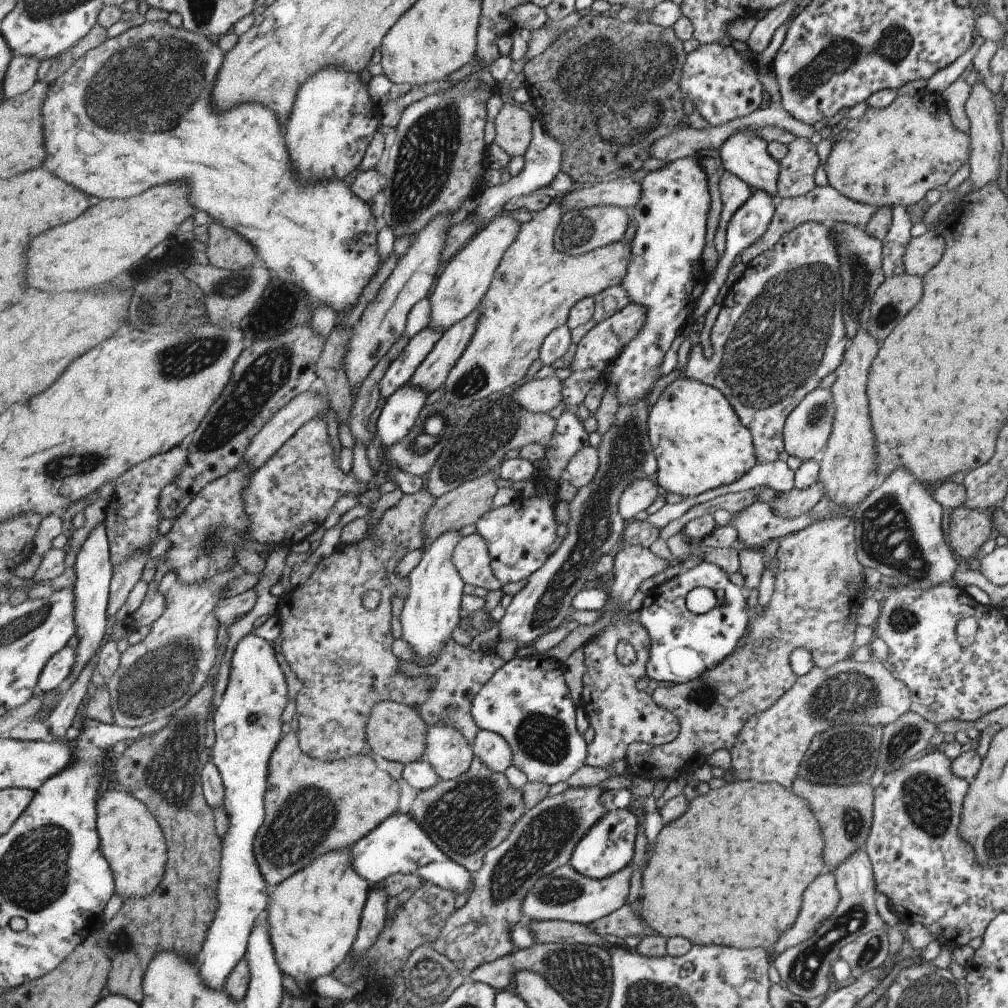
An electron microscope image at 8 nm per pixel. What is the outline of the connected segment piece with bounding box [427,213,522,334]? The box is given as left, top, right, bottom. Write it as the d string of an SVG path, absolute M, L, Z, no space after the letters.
M501 214L482 226L479 232L456 254L455 258L442 269L429 296L431 321L427 327L433 327L445 334L447 329L453 328L479 308L490 289L505 253L515 242L521 230L522 223L519 222L516 214Z

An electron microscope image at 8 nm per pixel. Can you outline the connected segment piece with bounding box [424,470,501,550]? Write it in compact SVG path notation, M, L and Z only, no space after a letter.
M499 470L485 473L483 476L463 482L459 488L437 498L435 506L429 511L424 522L424 531L428 536L427 546L424 550L427 550L434 540L437 540L441 534L445 534L448 530L461 529L473 522L477 523L482 516L485 516L485 513L493 508L493 498L497 496L497 490L499 490L499 486L497 486L499 477L501 478Z

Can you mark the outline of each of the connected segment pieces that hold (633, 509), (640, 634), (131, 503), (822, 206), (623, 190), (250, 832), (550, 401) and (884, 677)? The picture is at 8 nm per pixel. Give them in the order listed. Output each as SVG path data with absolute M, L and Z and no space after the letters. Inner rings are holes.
M655 478L639 479L631 483L622 494L618 506L620 513L625 520L633 521L633 518L639 512L647 510L662 492L663 490Z
M627 615L621 618L619 617L618 622L616 624L613 624L613 626L606 627L605 631L601 634L601 636L595 638L593 642L588 642L585 646L585 650L583 653L583 657L585 658L585 666L587 666L587 669L589 671L583 676L583 692L581 694L581 706L583 707L583 710L585 711L585 714L588 717L590 726L593 727L596 731L596 737L594 738L594 742L588 746L588 759L586 760L586 764L597 768L605 768L605 766L613 764L615 760L625 760L625 758L627 758L627 753L630 746L634 743L650 743L652 745L664 745L665 743L670 743L671 741L674 741L679 736L680 731L680 725L677 716L675 716L675 714L673 714L671 711L661 708L655 702L655 699L652 695L652 689L639 690L639 688L637 688L637 682L639 682L641 678L647 678L647 663L650 659L650 649L647 648L647 646L649 646L649 643L651 645L652 640L649 631L643 625L640 624L639 620L635 622L624 622L626 620L626 617ZM623 640L627 640L627 642L631 643L632 646L635 648L637 654L636 661L628 665L621 664L621 662L619 662L619 658L617 658L617 646L619 646L619 644L623 642Z
M187 442L180 443L167 452L156 454L128 470L116 483L116 492L106 510L106 529L110 540L113 570L125 563L136 551L152 549L163 536L159 535L161 524L160 502L162 490L174 483L177 477L190 465Z
M828 184L815 187L798 197L780 199L774 206L774 213L772 214L771 220L766 224L767 228L745 248L742 248L738 254L735 255L733 261L739 261L739 268L744 267L759 253L765 252L768 248L771 248L780 236L783 236L787 231L790 231L792 228L795 228L795 226L805 221L815 221L823 223L824 225L845 223L854 227L864 227L877 210L878 208L875 205L861 204L848 199L841 193L833 190Z
M627 176L591 185L575 184L567 194L559 196L558 200L563 214L609 205L633 210L641 195L642 181L635 182L631 176Z
M250 632L235 646L228 685L213 718L216 740L212 760L224 780L225 810L230 814L232 824L222 845L220 907L201 952L201 974L204 983L213 990L225 989L227 977L248 951L255 920L270 905L268 884L255 858L254 840L266 820L270 760L283 738L281 716L287 704L287 678L271 642Z
M546 378L529 381L515 389L511 396L532 413L553 412L561 402L563 382L558 378Z
M843 659L820 669L815 665L795 682L769 708L753 715L742 726L730 748L730 768L739 770L739 780L771 782L791 786L797 776L804 749L816 734L843 723L886 725L910 708L910 692L891 676L881 660L856 662Z

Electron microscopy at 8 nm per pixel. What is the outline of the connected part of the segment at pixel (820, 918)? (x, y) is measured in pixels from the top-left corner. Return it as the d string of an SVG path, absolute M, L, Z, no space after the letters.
M824 871L817 875L805 890L805 898L801 902L801 910L797 914L795 924L792 924L789 930L785 930L775 942L775 950L770 952L773 958L786 948L807 940L819 925L831 916L839 897L833 874Z

